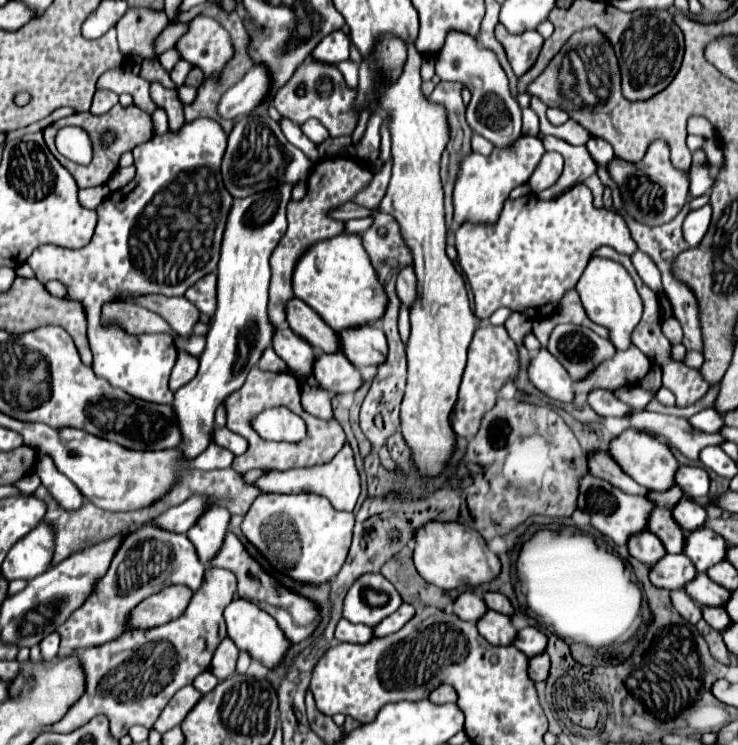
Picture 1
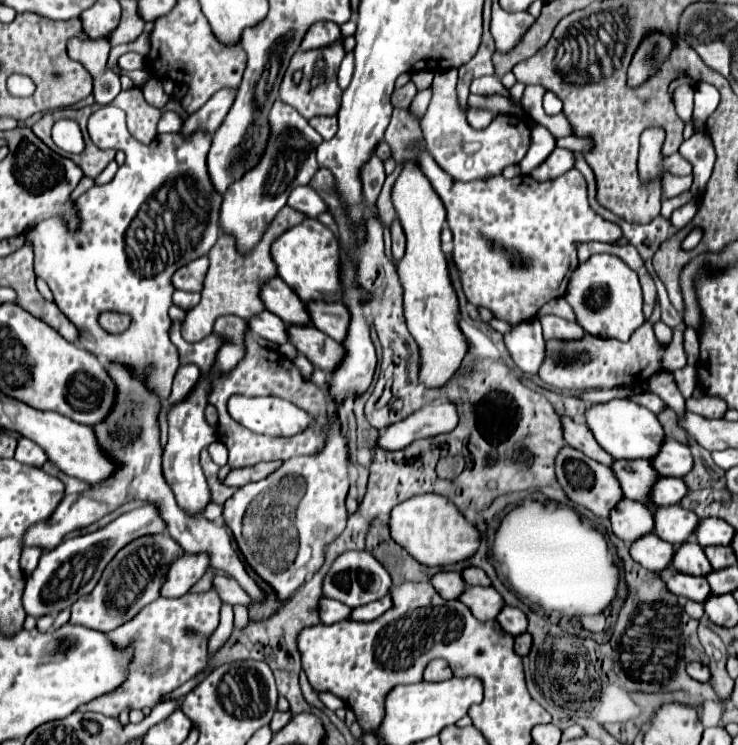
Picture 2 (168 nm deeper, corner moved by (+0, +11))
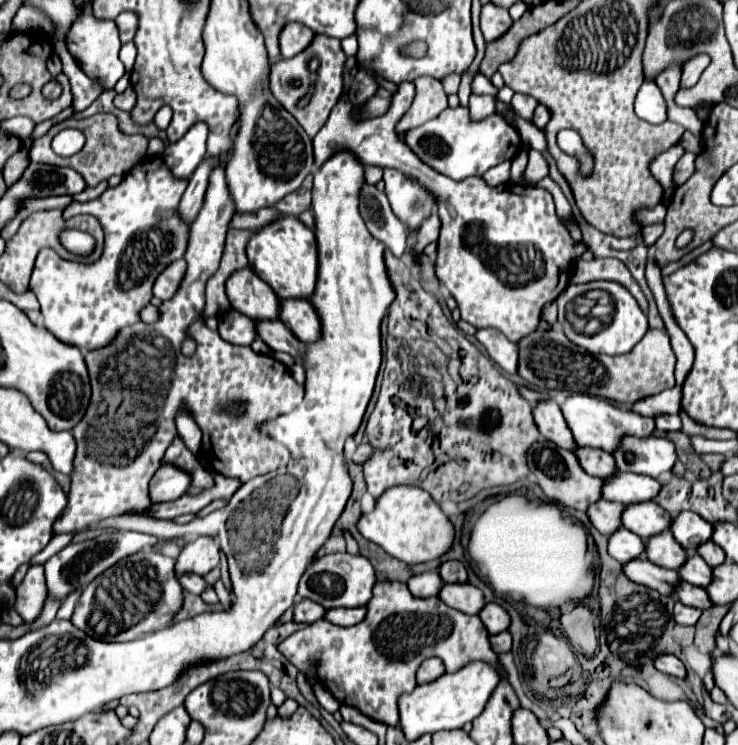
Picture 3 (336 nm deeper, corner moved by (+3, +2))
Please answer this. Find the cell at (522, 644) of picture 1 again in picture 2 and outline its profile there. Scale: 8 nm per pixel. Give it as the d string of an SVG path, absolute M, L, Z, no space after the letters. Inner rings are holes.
M506 605L502 609L502 613L498 615L498 623L506 633L510 633L514 637L518 637L518 633L526 633L526 629L528 629L526 615L518 607L510 607L510 605Z

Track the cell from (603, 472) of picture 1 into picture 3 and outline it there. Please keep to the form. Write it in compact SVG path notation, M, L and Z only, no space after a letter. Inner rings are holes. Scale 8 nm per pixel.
M543 398L533 406L533 418L537 424L537 430L547 440L555 442L557 446L565 450L575 450L575 440L571 436L571 430L567 428L567 422L553 398Z

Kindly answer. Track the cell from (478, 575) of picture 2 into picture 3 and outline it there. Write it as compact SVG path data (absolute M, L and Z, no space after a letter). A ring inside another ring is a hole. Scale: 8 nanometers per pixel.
M453 560L443 562L437 568L437 572L443 578L443 582L467 582L467 572L461 562L453 562Z

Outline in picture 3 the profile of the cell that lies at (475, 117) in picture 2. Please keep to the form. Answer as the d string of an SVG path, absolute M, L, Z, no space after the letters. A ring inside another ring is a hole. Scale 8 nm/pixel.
M471 94L469 110L471 110L471 118L473 120L483 120L489 114L495 112L495 100L493 100L493 96L487 96L487 94L481 94L481 96L479 94Z

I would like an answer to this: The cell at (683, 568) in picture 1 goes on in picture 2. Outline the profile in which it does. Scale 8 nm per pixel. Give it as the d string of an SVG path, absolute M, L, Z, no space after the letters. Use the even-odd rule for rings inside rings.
M650 533L632 543L630 555L644 569L658 573L658 571L670 567L670 561L674 555L674 545L662 541L660 537L654 537L654 533Z

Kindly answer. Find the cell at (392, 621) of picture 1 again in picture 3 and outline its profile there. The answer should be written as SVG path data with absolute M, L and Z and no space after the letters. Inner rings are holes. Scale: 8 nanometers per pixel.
M337 608L337 610L327 610L327 620L339 626L351 626L357 624L359 620L365 618L365 608Z

